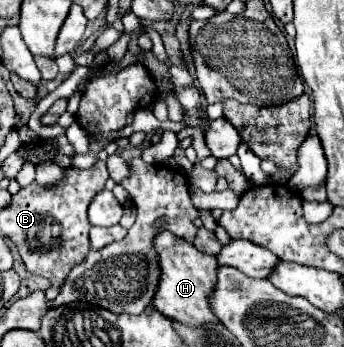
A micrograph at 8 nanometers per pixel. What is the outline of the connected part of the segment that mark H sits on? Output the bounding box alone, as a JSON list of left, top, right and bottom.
[153,230,217,326]

